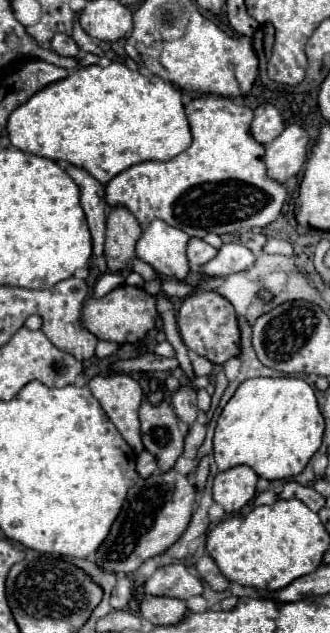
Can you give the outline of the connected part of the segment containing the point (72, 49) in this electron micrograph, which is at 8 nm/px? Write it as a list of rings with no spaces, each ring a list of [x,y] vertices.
[[[55,34],[51,40],[51,48],[61,54],[61,56],[77,56],[79,54],[79,46],[75,44],[75,40],[67,34]]]

